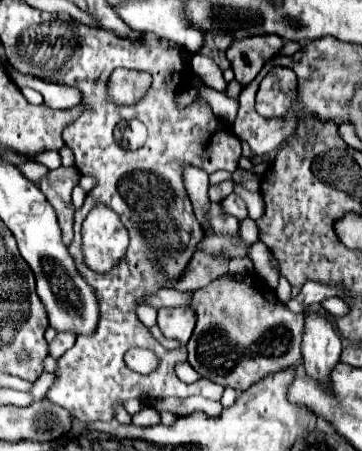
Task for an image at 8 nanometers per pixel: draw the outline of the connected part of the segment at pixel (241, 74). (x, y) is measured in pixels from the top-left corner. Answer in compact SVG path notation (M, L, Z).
M275 34L235 40L233 46L227 50L227 58L231 60L231 68L235 70L235 80L241 82L241 86L253 82L263 64L281 48L283 40Z

